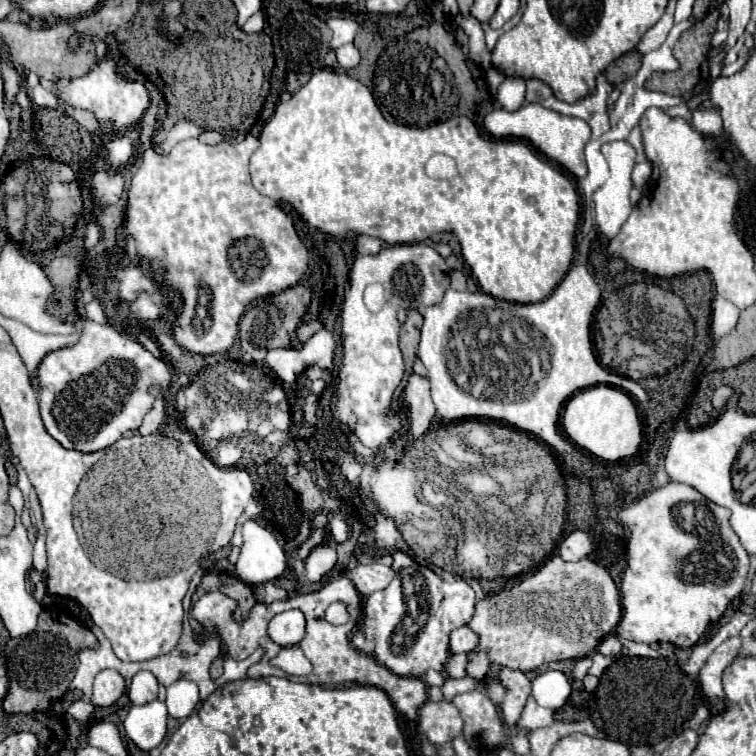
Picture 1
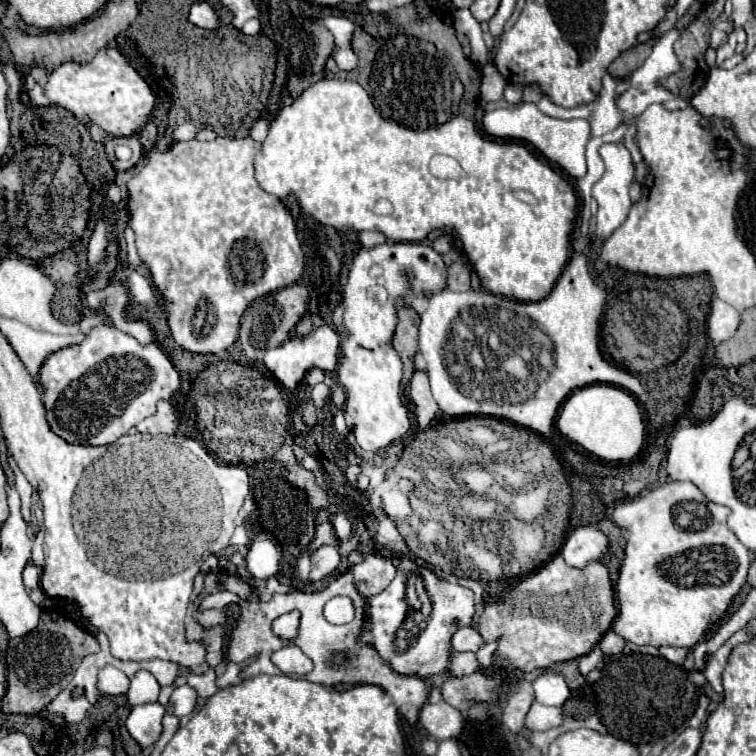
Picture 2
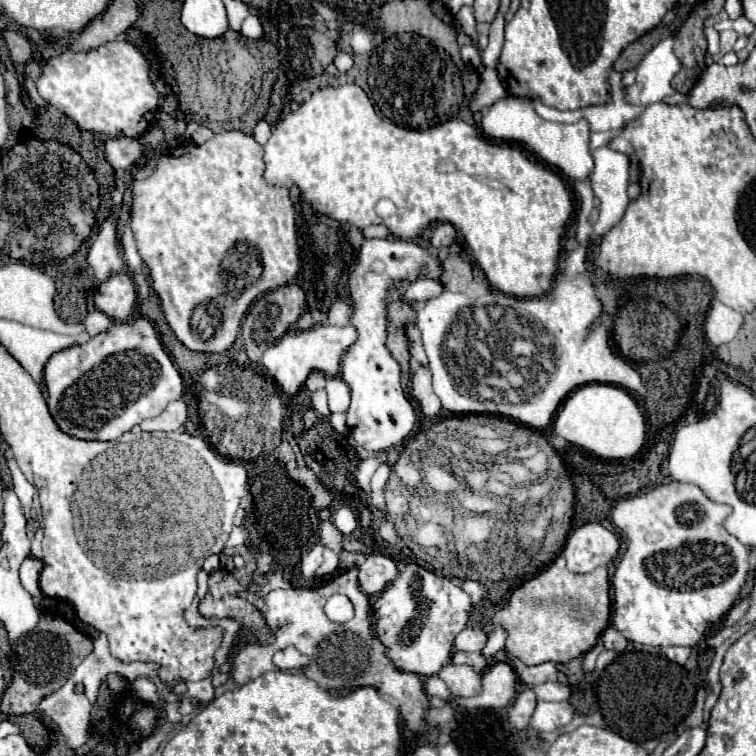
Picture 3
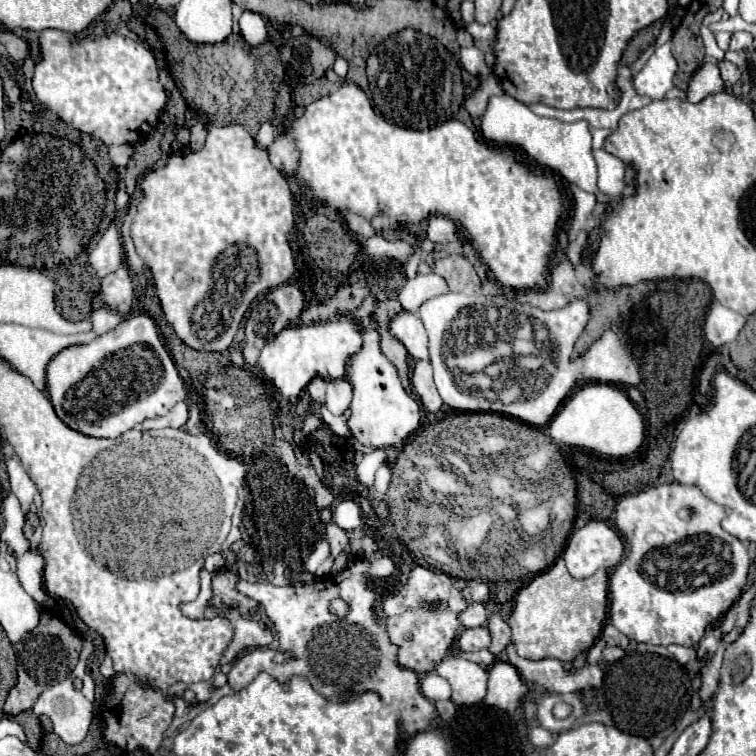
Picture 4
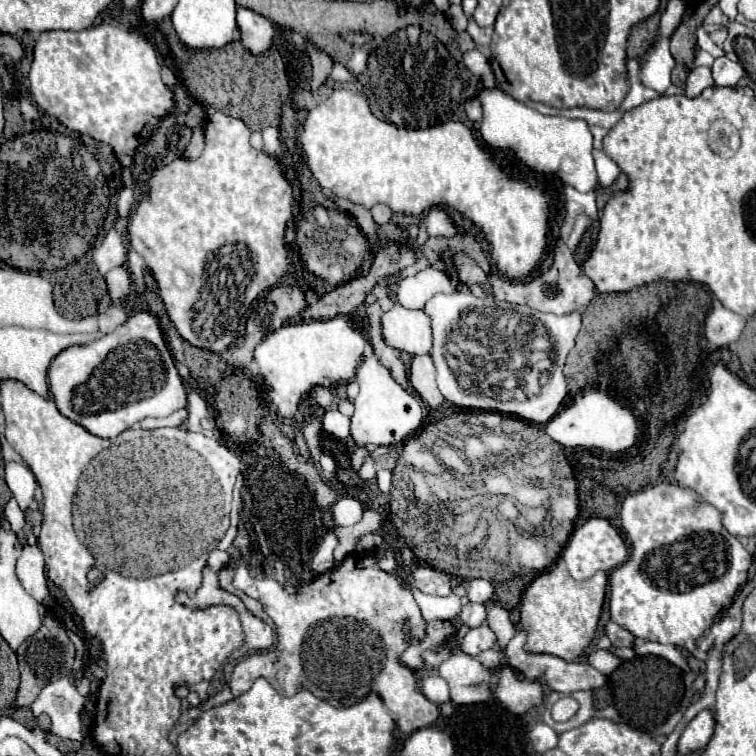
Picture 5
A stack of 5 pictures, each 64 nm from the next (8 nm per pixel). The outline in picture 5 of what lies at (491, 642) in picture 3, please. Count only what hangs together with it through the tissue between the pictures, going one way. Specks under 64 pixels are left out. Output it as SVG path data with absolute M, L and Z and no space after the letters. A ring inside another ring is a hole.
M494 604L494 606L488 608L488 618L486 620L488 620L490 630L496 634L496 648L504 650L506 644L510 642L510 638L516 634L516 628L514 628L508 612L502 606Z

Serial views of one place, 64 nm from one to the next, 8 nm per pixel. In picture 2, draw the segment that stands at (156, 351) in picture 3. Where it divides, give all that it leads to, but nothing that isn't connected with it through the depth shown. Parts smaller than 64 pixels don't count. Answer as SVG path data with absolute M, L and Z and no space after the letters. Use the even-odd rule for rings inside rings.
M102 324L94 326L78 346L68 346L50 354L40 368L40 384L44 388L42 400L46 420L56 436L68 444L106 446L116 442L144 418L152 416L158 400L172 400L174 392L180 388L180 374L156 342L142 346L136 338L124 334L122 330Z

